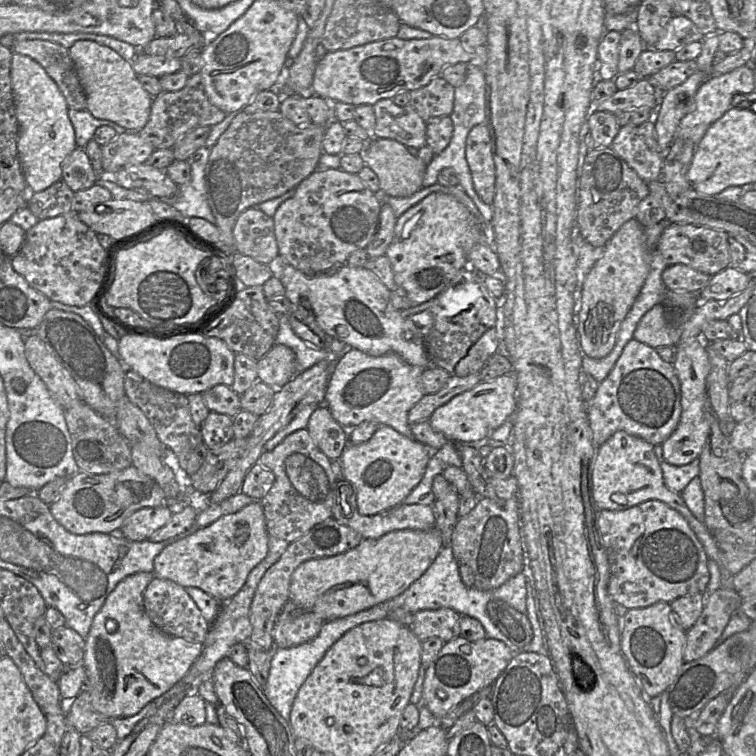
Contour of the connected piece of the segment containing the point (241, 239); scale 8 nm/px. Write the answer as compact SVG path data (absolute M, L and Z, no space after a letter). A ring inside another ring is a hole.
M250 207L237 218L233 227L234 252L270 264L278 256L273 218Z

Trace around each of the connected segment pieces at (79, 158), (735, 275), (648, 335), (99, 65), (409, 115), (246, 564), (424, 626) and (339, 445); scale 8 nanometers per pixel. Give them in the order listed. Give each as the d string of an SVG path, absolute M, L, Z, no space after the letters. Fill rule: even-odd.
M77 146L65 158L62 163L62 179L73 192L88 189L97 183L98 176L84 148Z
M727 267L711 276L707 286L700 292L700 300L721 300L737 295L746 289L750 276L733 267Z
M656 304L639 321L633 339L654 349L662 346L675 347L692 312L667 309L663 304Z
M77 40L68 50L80 84L86 95L86 109L95 118L113 121L126 128L128 130L127 132L138 132L141 130L149 120L153 97L138 81L138 75L134 71L132 62L122 58L110 47L92 40Z
M381 99L373 105L376 124L372 137L396 140L406 147L426 145L426 122L409 104L398 106L392 99Z
M255 501L206 527L173 539L155 557L153 574L184 588L200 588L218 601L227 602L242 588L250 571L266 557L268 539L262 505Z
M449 608L421 610L412 614L409 629L421 641L438 637L444 643L460 636L461 615Z
M320 405L311 415L307 430L317 447L330 459L340 459L347 443L348 432Z

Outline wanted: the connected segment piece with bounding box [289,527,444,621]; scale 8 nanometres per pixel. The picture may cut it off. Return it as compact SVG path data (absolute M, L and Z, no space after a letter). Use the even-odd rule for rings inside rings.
M435 527L429 530L424 530L424 531L399 530L399 531L390 532L378 539L363 539L363 541L357 547L343 554L305 561L301 565L299 565L291 576L289 601L301 610L316 613L325 621L344 618L344 617L359 613L361 611L370 609L376 605L385 603L401 595L404 591L406 591L415 581L417 581L425 573L425 571L433 563L433 561L436 559L440 551L443 549L443 547L444 547L443 540L441 538L441 535L439 534L439 532L437 531Z

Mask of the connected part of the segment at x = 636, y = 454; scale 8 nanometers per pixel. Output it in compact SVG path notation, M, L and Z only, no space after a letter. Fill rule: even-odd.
M624 431L615 432L606 442L604 442L596 450L590 475L590 496L598 509L612 511L626 510L647 500L659 500L666 503L668 506L678 511L687 520L691 529L694 531L695 535L703 545L707 557L717 563L720 570L722 584L720 588L733 588L733 575L731 575L730 572L723 566L720 558L720 552L714 537L704 525L704 523L699 521L689 510L689 508L686 506L684 500L681 497L681 493L672 491L665 485L662 469L654 454L654 445L639 437L630 435Z

